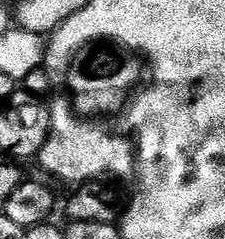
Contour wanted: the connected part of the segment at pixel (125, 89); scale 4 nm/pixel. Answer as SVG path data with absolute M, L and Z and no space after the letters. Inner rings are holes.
M111 44L84 46L82 50L76 52L65 71L67 86L72 94L69 101L74 106L76 114L111 116L122 110L132 97L133 91L140 85L139 73L142 70L144 73L145 66L140 55L126 48L116 48Z

